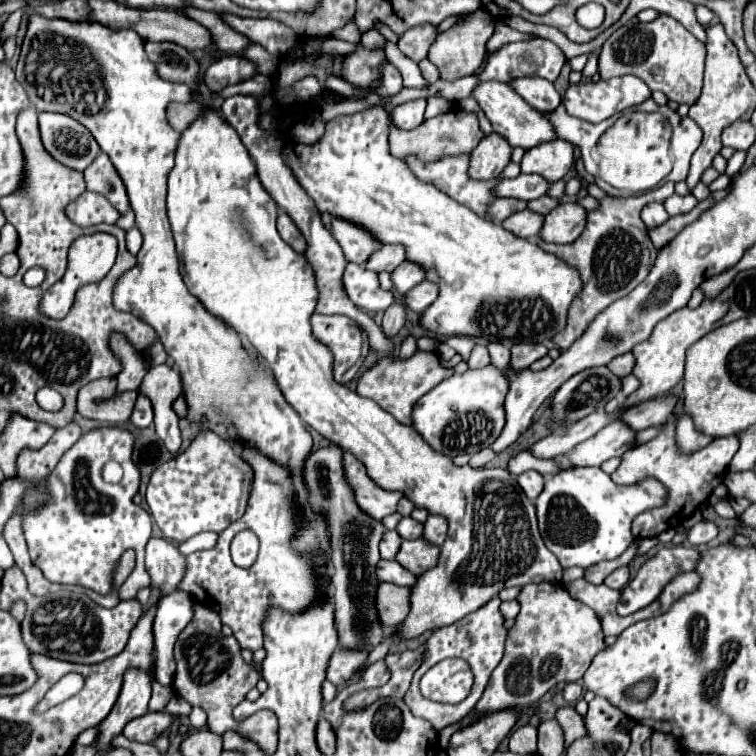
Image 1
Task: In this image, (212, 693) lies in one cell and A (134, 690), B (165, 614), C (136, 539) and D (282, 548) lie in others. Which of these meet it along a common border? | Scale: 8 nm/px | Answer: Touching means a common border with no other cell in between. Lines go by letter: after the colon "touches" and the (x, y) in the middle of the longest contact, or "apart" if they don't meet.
A: apart
B: touches (179, 634)
C: apart
D: touches (213, 610)

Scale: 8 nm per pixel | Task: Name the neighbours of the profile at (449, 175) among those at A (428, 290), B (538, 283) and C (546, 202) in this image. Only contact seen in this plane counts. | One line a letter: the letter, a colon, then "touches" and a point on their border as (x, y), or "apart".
A: apart
B: touches (443, 191)
C: apart

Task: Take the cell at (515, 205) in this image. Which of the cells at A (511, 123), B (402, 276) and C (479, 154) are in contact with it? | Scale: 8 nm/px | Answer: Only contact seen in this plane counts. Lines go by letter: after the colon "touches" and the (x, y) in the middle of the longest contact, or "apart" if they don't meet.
A: apart
B: apart
C: apart

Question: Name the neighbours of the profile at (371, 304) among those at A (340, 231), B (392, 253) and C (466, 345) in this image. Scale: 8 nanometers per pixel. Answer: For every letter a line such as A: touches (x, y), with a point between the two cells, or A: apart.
A: touches (356, 263)
B: touches (370, 270)
C: apart

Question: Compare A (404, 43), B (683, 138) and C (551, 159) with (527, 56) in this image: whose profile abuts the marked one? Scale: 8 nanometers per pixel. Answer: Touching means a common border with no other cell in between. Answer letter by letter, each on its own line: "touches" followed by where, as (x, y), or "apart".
A: apart
B: apart
C: apart

